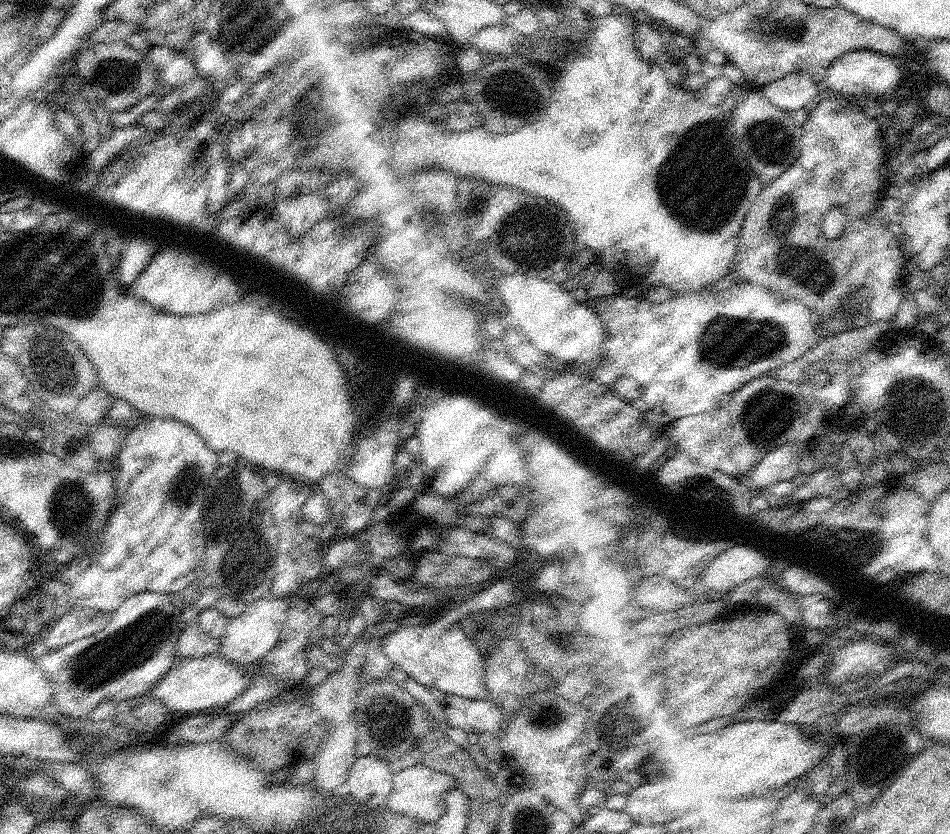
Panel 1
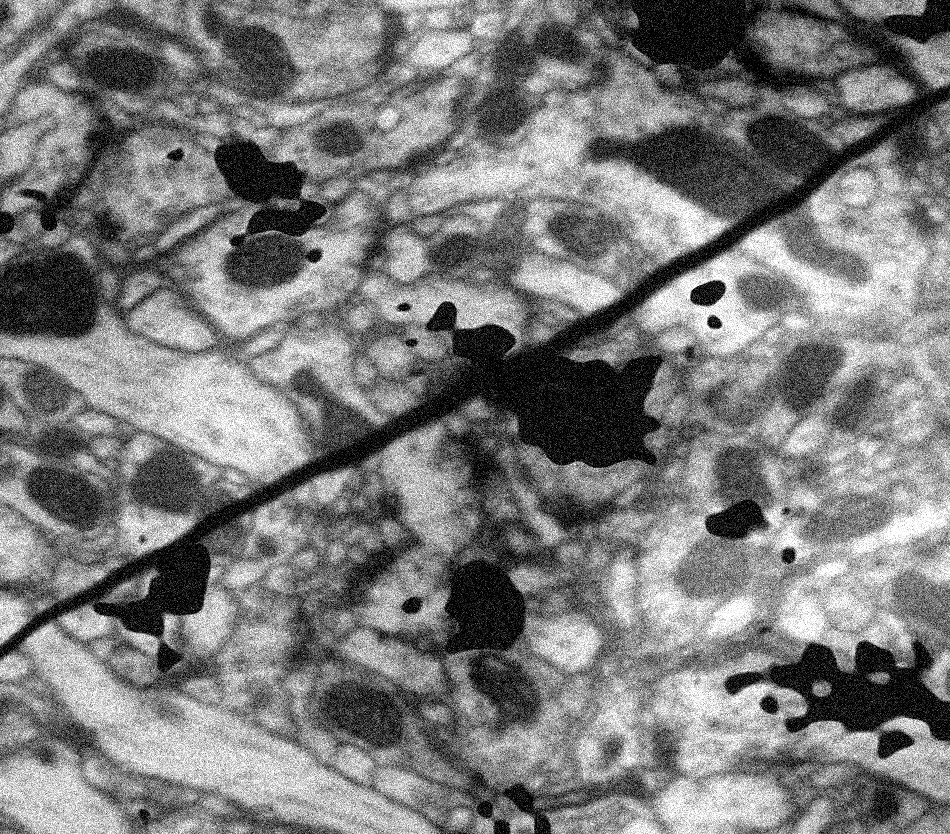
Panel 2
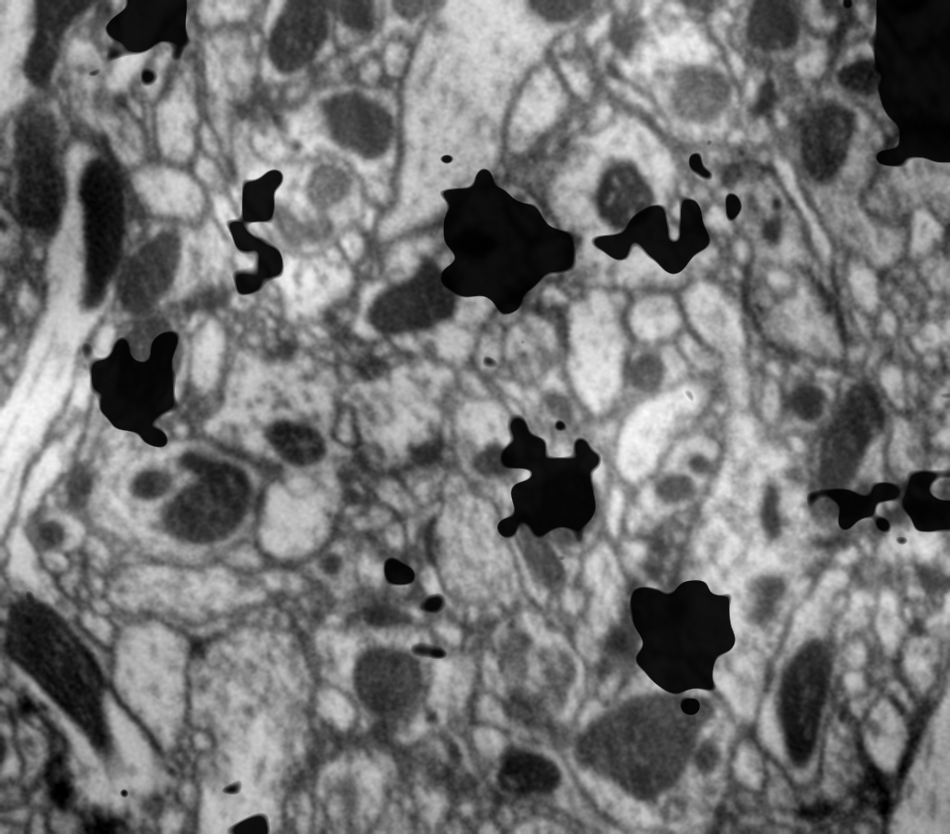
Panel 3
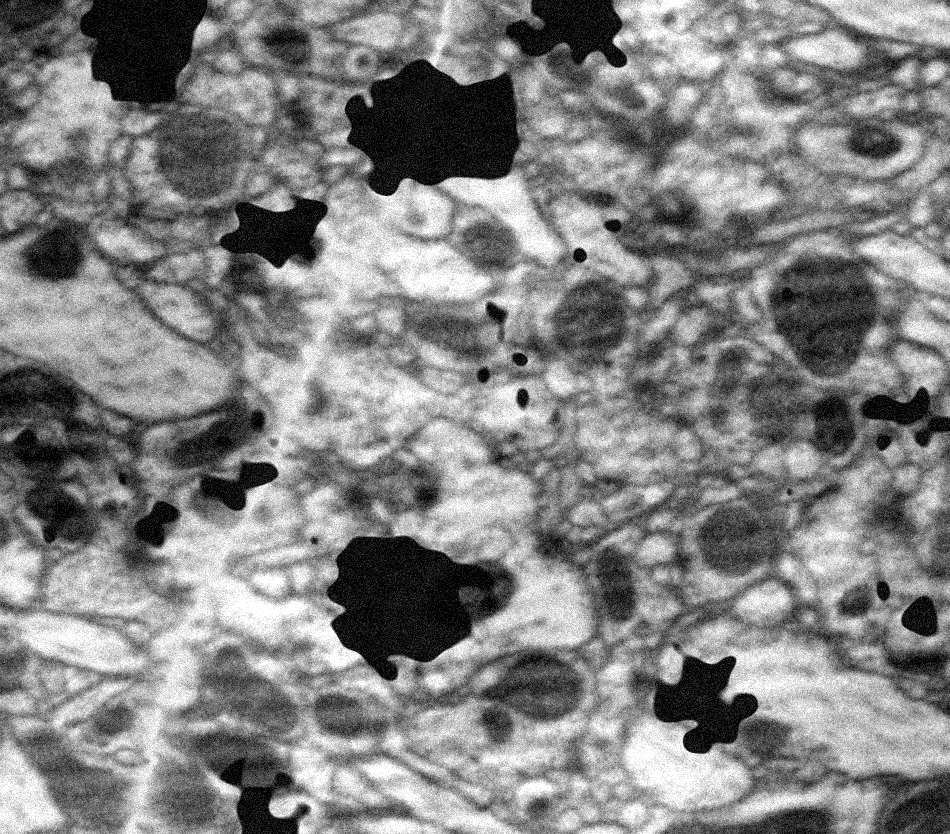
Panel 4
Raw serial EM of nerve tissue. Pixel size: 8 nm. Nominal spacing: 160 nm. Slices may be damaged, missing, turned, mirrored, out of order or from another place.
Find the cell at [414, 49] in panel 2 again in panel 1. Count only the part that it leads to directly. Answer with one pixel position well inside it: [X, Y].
[466, 12]

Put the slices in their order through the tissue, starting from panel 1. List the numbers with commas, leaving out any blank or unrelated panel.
1, 2, 3, 4

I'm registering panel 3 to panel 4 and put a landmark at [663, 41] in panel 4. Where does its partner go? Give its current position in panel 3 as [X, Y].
[885, 539]

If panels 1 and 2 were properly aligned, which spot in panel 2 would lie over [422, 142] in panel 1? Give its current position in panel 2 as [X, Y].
[435, 176]

